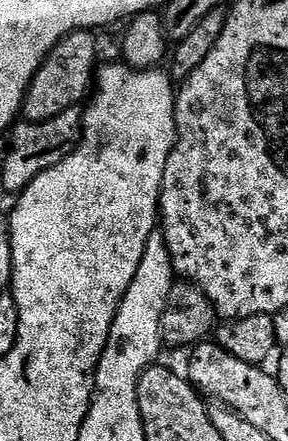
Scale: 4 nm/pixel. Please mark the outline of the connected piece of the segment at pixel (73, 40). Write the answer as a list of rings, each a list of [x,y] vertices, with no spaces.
[[[92,30],[72,31],[66,39],[57,42],[55,49],[51,49],[25,95],[23,115],[28,122],[42,123],[51,117],[59,117],[59,113],[78,106],[82,102],[80,99],[84,100],[90,94],[91,84],[99,67],[97,39],[93,35],[96,34]]]

